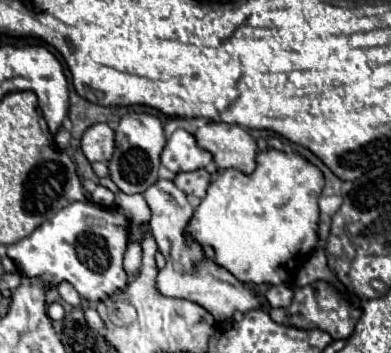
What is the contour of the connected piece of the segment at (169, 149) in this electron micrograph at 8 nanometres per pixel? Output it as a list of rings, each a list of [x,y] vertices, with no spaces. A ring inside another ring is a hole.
[[[175,130],[161,154],[163,166],[175,174],[181,170],[189,172],[189,170],[205,168],[211,160],[213,160],[213,154],[209,150],[203,150],[195,142],[195,136],[189,134],[187,130]]]

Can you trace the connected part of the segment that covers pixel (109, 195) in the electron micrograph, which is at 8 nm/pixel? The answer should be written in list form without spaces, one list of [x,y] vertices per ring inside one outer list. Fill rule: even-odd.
[[[97,186],[95,188],[95,192],[91,194],[93,196],[93,200],[97,202],[97,204],[101,204],[101,206],[113,206],[113,200],[115,200],[115,196],[113,196],[113,192],[109,192],[107,188],[103,188],[103,186]]]

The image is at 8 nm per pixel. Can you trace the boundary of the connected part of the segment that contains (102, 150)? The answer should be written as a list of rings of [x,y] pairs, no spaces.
[[[105,122],[93,124],[85,130],[81,148],[89,162],[109,162],[115,152],[115,132]]]

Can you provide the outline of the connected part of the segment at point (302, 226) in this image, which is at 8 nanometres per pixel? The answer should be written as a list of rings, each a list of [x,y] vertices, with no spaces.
[[[279,150],[259,152],[257,168],[251,176],[229,168],[211,180],[205,198],[195,208],[191,222],[187,222],[185,236],[199,246],[211,246],[215,250],[215,262],[225,270],[231,270],[243,284],[287,284],[291,286],[297,270],[305,264],[315,244],[319,242],[319,196],[323,190],[323,174],[297,154],[283,154]]]

